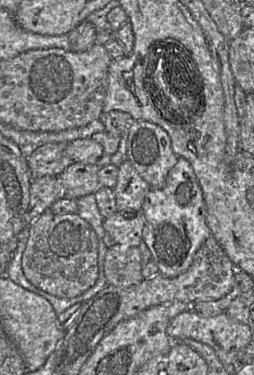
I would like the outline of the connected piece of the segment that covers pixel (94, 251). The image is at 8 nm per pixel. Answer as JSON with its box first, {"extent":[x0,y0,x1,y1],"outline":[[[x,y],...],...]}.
{"extent":[21,211,98,298],"outline":[[[46,211],[30,225],[21,259],[27,280],[58,298],[74,298],[90,289],[98,279],[98,239],[91,225],[78,213]]]}

